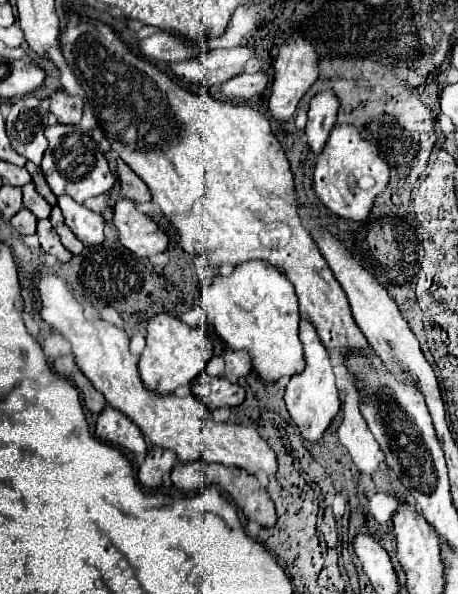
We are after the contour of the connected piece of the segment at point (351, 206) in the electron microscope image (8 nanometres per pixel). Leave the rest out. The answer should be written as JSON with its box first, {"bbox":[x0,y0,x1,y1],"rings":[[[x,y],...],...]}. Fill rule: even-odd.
{"bbox":[313,123,389,221],"rings":[[[337,123],[323,151],[317,155],[313,171],[313,187],[323,205],[343,219],[367,221],[375,197],[387,187],[387,183],[389,183],[389,165],[377,151],[377,147],[371,145],[367,139],[363,139],[355,125]],[[351,175],[357,175],[357,195],[349,187]]]}

